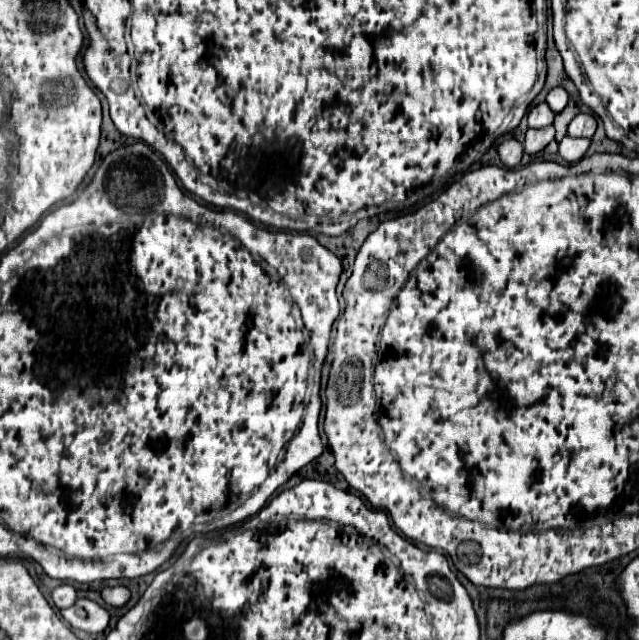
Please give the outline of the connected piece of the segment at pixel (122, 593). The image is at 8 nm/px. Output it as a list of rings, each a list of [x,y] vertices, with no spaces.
[[[123,585],[105,587],[105,589],[101,591],[101,595],[103,595],[103,601],[105,601],[107,605],[111,605],[111,607],[123,607],[123,605],[129,601],[129,597],[131,597],[129,589],[123,587]]]

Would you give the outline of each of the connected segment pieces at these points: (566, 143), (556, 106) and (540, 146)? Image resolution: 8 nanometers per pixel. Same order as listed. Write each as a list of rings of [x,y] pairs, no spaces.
[[[565,137],[559,145],[559,155],[567,161],[567,163],[577,163],[585,157],[587,149],[591,145],[591,139],[573,139],[573,137]]]
[[[555,87],[555,89],[551,89],[547,93],[547,105],[551,107],[553,113],[563,111],[565,105],[567,105],[567,99],[569,99],[569,95],[567,95],[567,91],[563,87]]]
[[[553,125],[543,127],[543,129],[529,129],[525,133],[525,143],[523,143],[525,153],[535,155],[535,153],[543,151],[553,141],[553,137],[555,137],[555,127]]]

